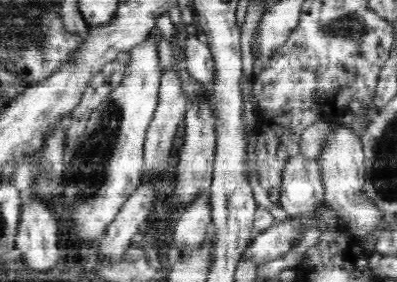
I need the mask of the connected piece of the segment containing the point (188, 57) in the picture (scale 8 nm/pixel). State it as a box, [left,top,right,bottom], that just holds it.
[183,39,217,85]

